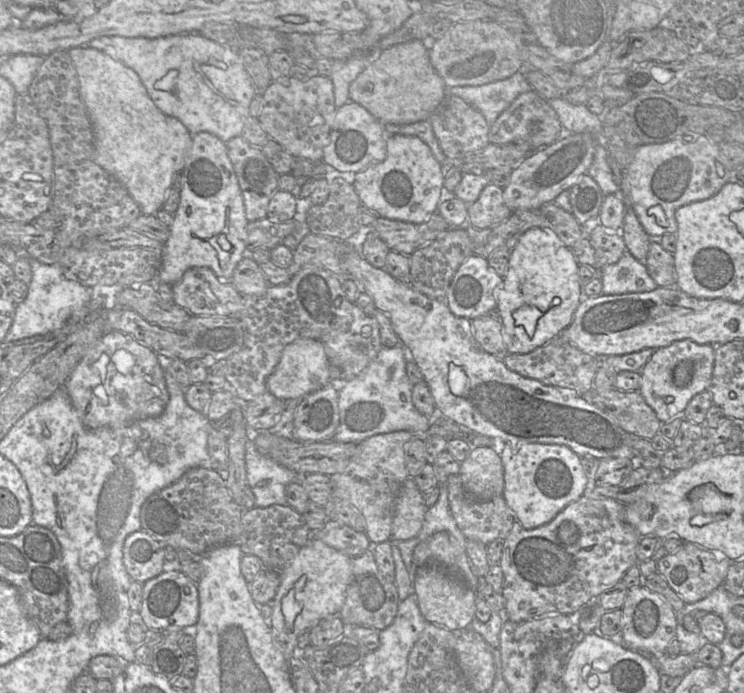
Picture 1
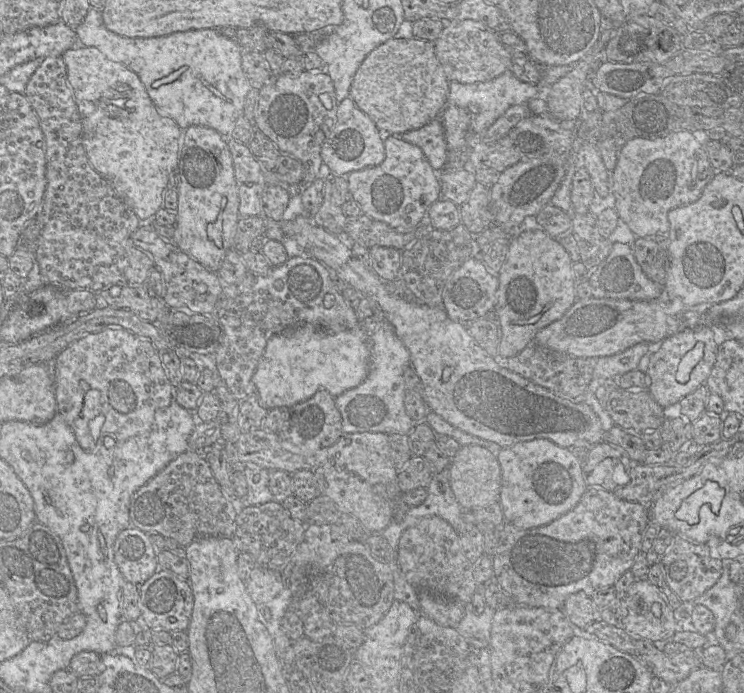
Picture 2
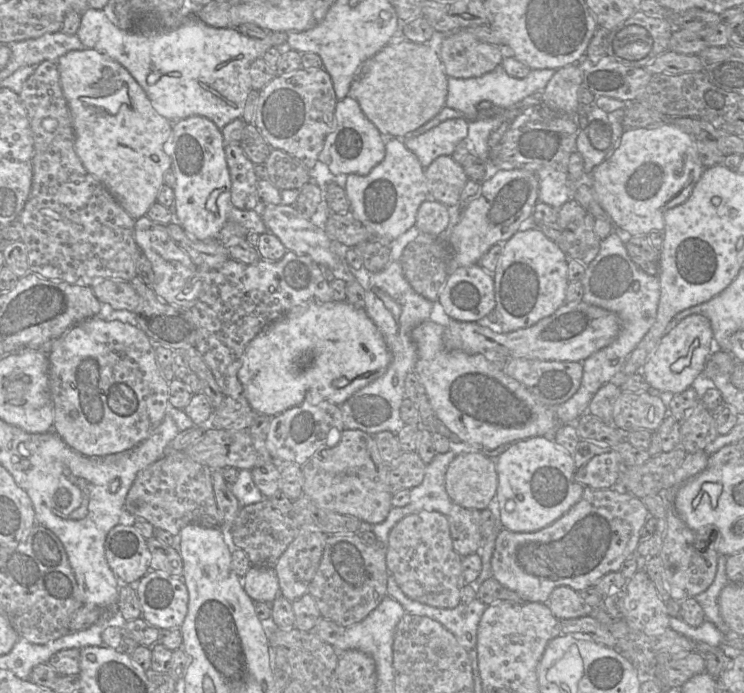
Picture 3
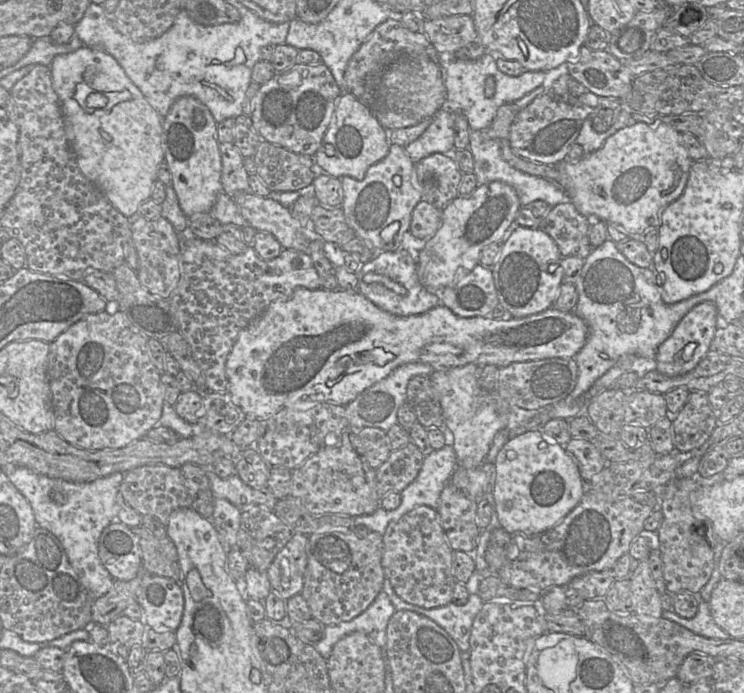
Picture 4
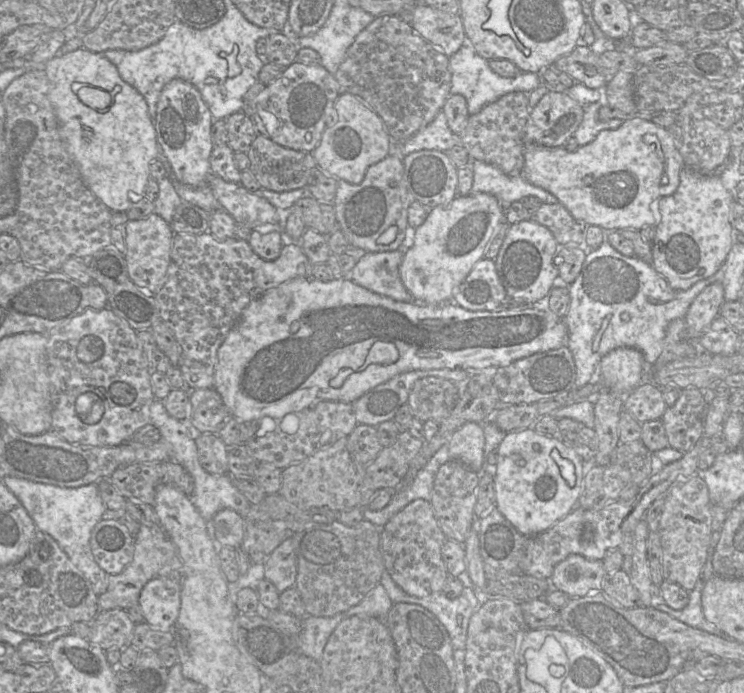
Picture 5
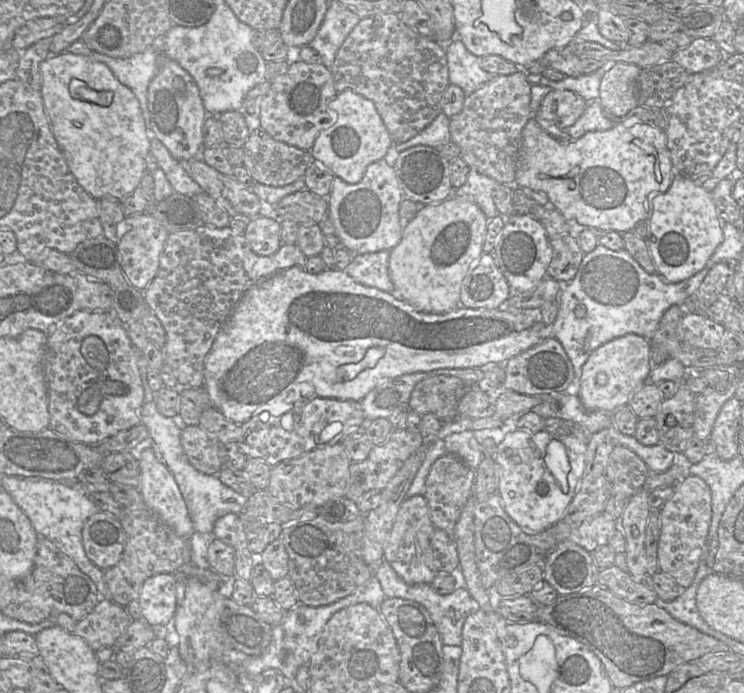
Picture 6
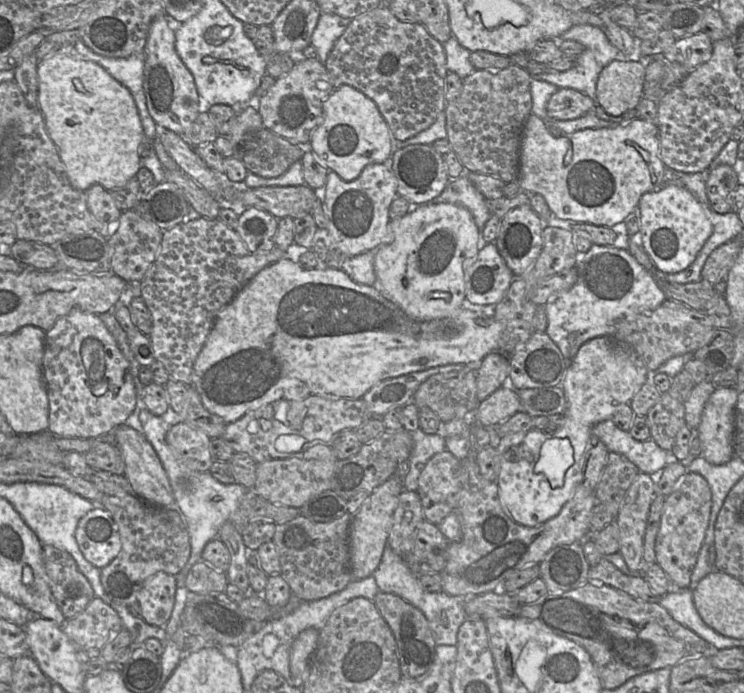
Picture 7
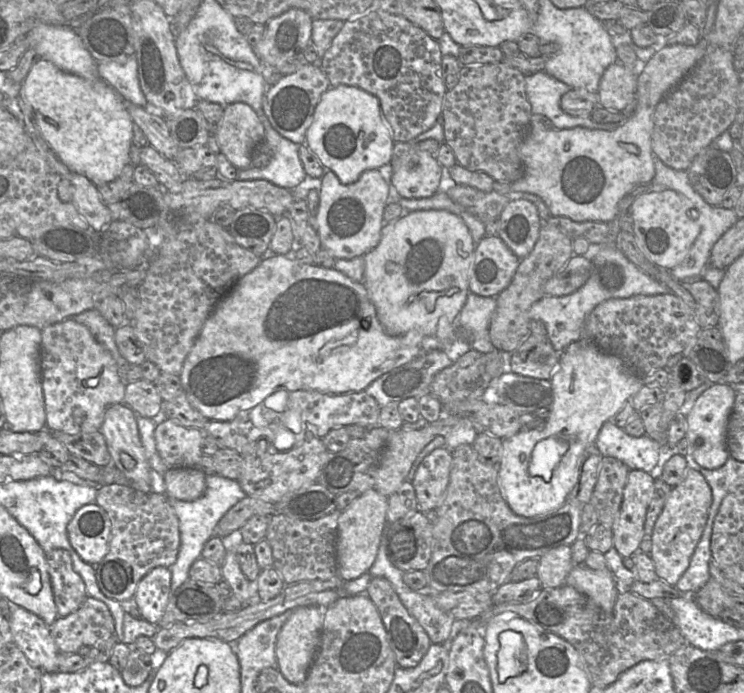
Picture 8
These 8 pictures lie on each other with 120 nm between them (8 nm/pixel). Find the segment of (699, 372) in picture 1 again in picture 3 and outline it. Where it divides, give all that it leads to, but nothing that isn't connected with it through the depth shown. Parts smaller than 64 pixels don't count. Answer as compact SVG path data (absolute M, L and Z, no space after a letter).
M692 314L680 321L669 333L664 334L640 372L643 373L654 391L671 394L680 393L691 387L695 379L703 372L706 360L711 353L723 351L716 349L712 342L713 338L709 319L700 314Z

